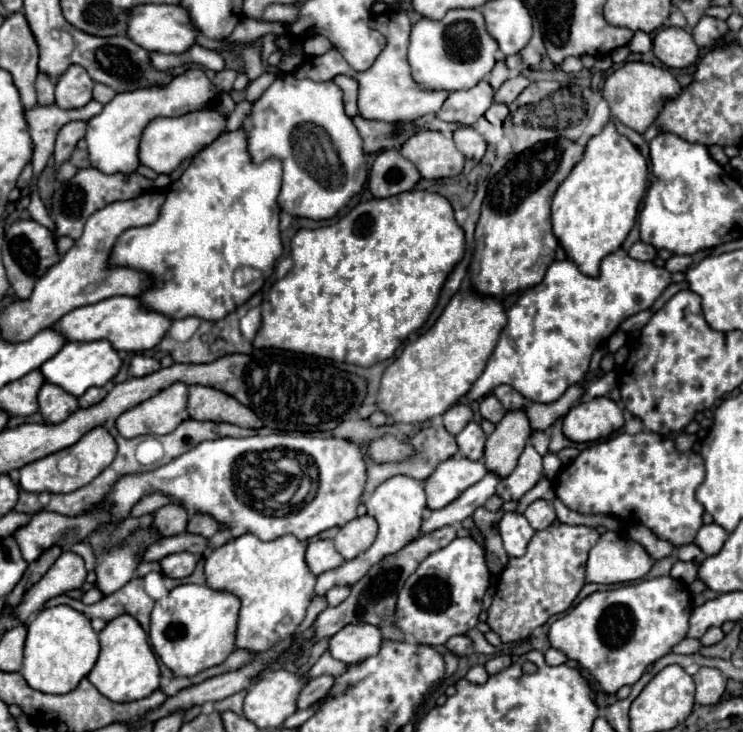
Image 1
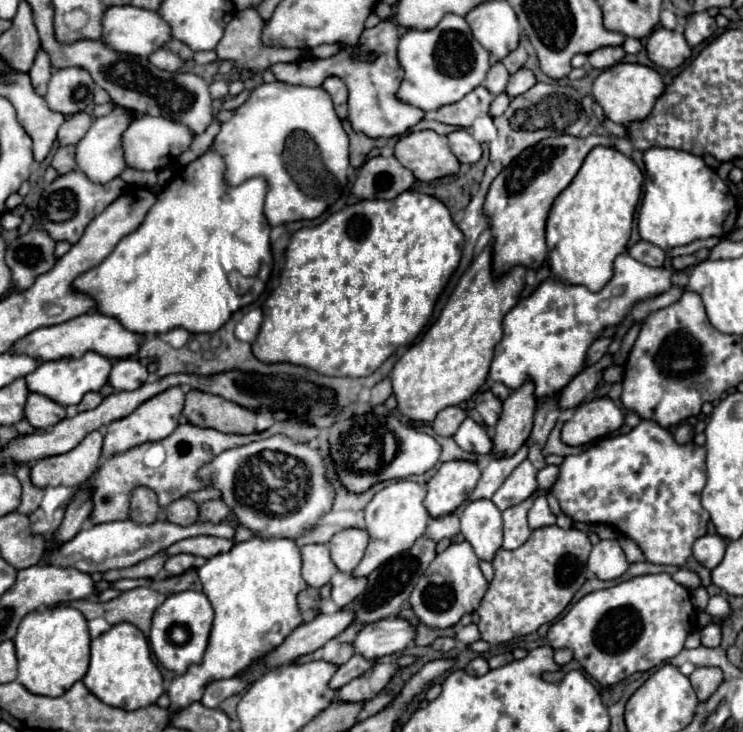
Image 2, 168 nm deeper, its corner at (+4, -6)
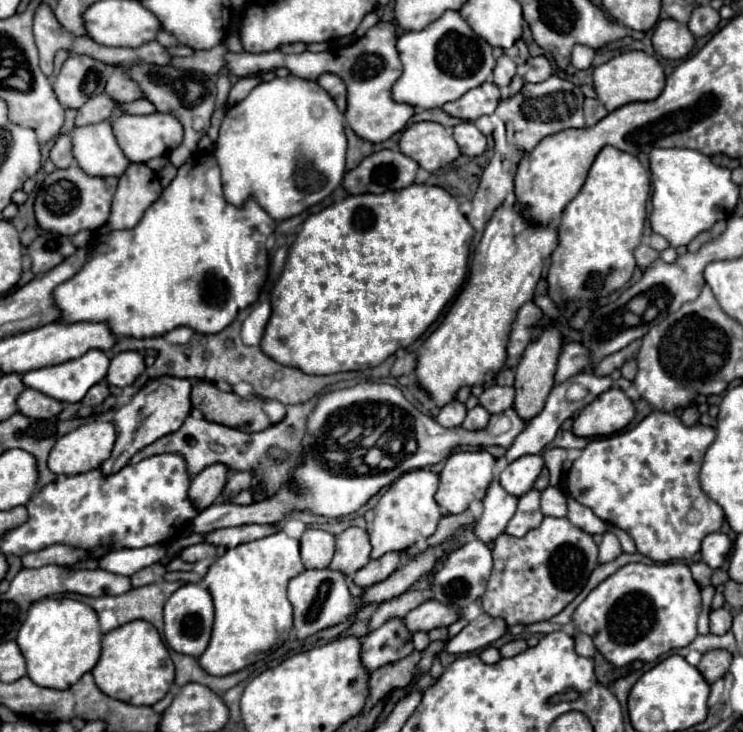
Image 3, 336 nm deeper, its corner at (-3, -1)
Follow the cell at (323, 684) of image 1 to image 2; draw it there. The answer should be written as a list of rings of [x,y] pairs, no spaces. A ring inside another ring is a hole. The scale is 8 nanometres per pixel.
[[[354,654],[346,664],[342,664],[338,668],[338,672],[332,676],[330,680],[330,688],[342,688],[344,684],[348,684],[350,680],[362,676],[370,666],[374,666],[376,660],[366,660],[364,656],[360,654]]]

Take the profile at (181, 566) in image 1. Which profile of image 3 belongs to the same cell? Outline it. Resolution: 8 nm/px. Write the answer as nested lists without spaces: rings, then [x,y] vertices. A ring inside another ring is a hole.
[[[199,543],[199,545],[191,545],[191,547],[183,549],[179,557],[181,557],[183,561],[187,561],[187,563],[195,563],[195,561],[205,559],[207,555],[213,555],[215,551],[217,551],[217,547],[213,547],[213,545],[209,545],[209,543]]]

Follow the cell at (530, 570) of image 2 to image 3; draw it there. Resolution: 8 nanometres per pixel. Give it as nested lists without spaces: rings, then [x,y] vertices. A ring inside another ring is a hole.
[[[545,517],[543,523],[517,539],[499,535],[493,547],[493,571],[483,601],[483,611],[505,619],[507,625],[533,625],[561,613],[583,589],[597,567],[597,545],[593,537],[571,525],[565,517]]]

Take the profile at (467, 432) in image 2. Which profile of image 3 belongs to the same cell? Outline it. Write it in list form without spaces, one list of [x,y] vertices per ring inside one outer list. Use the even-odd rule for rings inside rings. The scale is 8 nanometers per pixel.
[[[477,405],[475,409],[471,409],[469,413],[467,413],[467,417],[465,417],[465,421],[463,421],[463,425],[461,427],[465,427],[465,429],[469,429],[469,431],[479,431],[479,429],[485,429],[487,427],[487,423],[489,423],[489,411],[487,409],[483,409],[481,405]]]

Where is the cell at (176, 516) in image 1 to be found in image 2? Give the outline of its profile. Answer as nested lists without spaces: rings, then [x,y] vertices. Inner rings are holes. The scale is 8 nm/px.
[[[184,496],[180,500],[174,500],[170,506],[166,506],[164,516],[168,522],[188,526],[188,524],[198,520],[198,504],[192,498]]]

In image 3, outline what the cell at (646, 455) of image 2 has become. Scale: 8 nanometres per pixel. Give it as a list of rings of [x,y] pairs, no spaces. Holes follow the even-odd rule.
[[[653,411],[633,429],[589,441],[567,473],[569,493],[603,521],[627,531],[641,555],[657,563],[691,559],[703,537],[723,523],[723,509],[699,487],[701,459],[713,439],[713,427],[685,427],[677,415]]]

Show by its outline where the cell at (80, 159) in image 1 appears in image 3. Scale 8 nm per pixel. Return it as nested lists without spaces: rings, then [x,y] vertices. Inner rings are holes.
[[[59,135],[53,149],[51,149],[51,161],[59,167],[65,169],[69,165],[73,165],[75,157],[73,157],[73,143],[71,143],[71,135]]]

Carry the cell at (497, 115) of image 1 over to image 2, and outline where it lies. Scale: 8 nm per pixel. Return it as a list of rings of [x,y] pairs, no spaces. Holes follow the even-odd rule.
[[[506,92],[498,94],[498,96],[494,98],[492,106],[490,106],[490,114],[492,114],[492,116],[500,116],[500,114],[508,108],[508,104],[510,104],[510,96],[508,96]]]

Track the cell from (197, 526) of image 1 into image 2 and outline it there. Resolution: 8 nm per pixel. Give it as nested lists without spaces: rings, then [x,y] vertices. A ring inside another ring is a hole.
[[[220,498],[208,500],[200,506],[200,520],[218,522],[218,520],[224,520],[228,514],[230,514],[230,508],[226,508],[226,502]]]

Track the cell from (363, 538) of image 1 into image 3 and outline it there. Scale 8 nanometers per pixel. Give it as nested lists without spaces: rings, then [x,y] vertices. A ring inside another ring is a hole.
[[[349,527],[335,537],[337,549],[331,561],[331,569],[341,571],[343,575],[353,575],[357,569],[369,563],[371,543],[369,535],[361,527]]]

